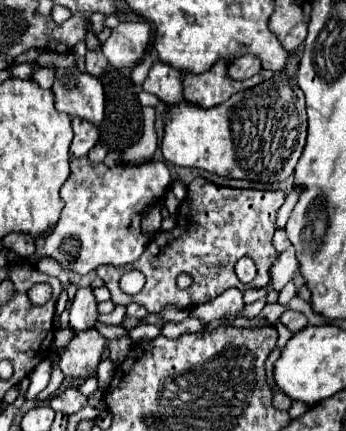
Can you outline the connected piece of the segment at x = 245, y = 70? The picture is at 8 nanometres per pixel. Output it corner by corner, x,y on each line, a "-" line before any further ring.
245,54
245,56
241,56
229,64
227,76
231,76
231,80
247,80
247,78
255,76
259,70
261,70
259,58

